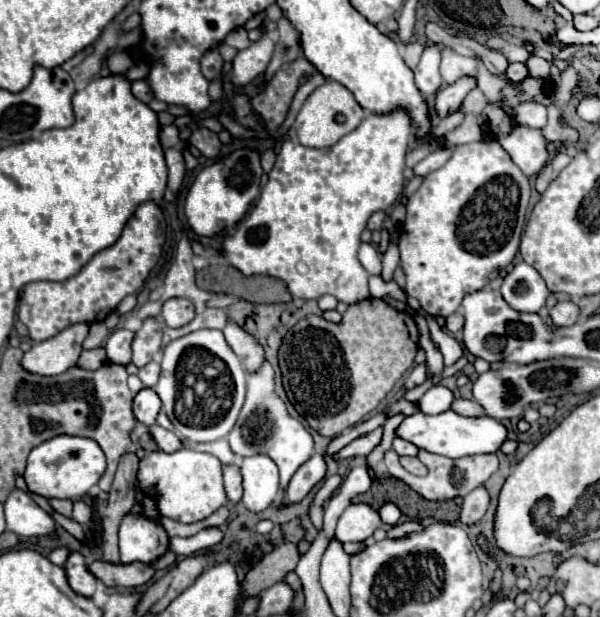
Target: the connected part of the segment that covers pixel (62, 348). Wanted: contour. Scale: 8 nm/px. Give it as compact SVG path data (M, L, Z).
M75 324L59 332L57 336L33 344L29 352L25 352L21 366L39 376L55 376L63 374L71 366L77 364L81 354L81 344L89 334L89 324Z

